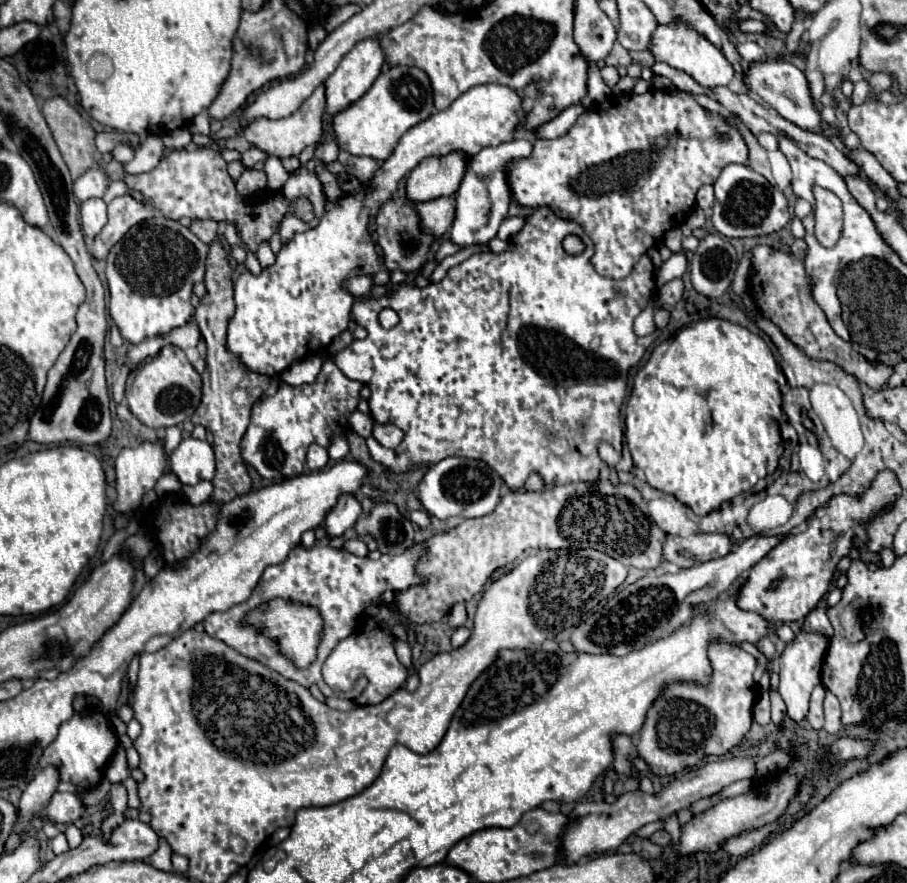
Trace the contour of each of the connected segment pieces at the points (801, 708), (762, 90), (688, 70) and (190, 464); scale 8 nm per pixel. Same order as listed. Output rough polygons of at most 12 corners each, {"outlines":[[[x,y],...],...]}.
{"outlines":[[[800,630],[780,654],[778,692],[796,722],[820,684],[826,636]],[[788,60],[750,64],[750,92],[782,118],[826,138],[808,80]],[[658,26],[650,52],[712,90],[730,62],[688,26]],[[186,438],[172,452],[170,468],[186,486],[212,480],[214,450]]]}

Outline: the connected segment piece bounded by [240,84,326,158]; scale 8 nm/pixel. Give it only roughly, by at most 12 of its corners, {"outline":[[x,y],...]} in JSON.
{"outline":[[324,84],[290,116],[256,118],[240,136],[272,156],[316,146]]}

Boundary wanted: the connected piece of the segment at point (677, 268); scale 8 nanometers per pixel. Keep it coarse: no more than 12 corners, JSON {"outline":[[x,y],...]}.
{"outline":[[672,254],[656,274],[656,286],[664,286],[686,272],[686,256]]}

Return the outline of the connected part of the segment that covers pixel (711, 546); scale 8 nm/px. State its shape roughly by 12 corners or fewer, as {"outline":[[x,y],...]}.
{"outline":[[666,534],[662,560],[690,568],[726,556],[726,534]]}

